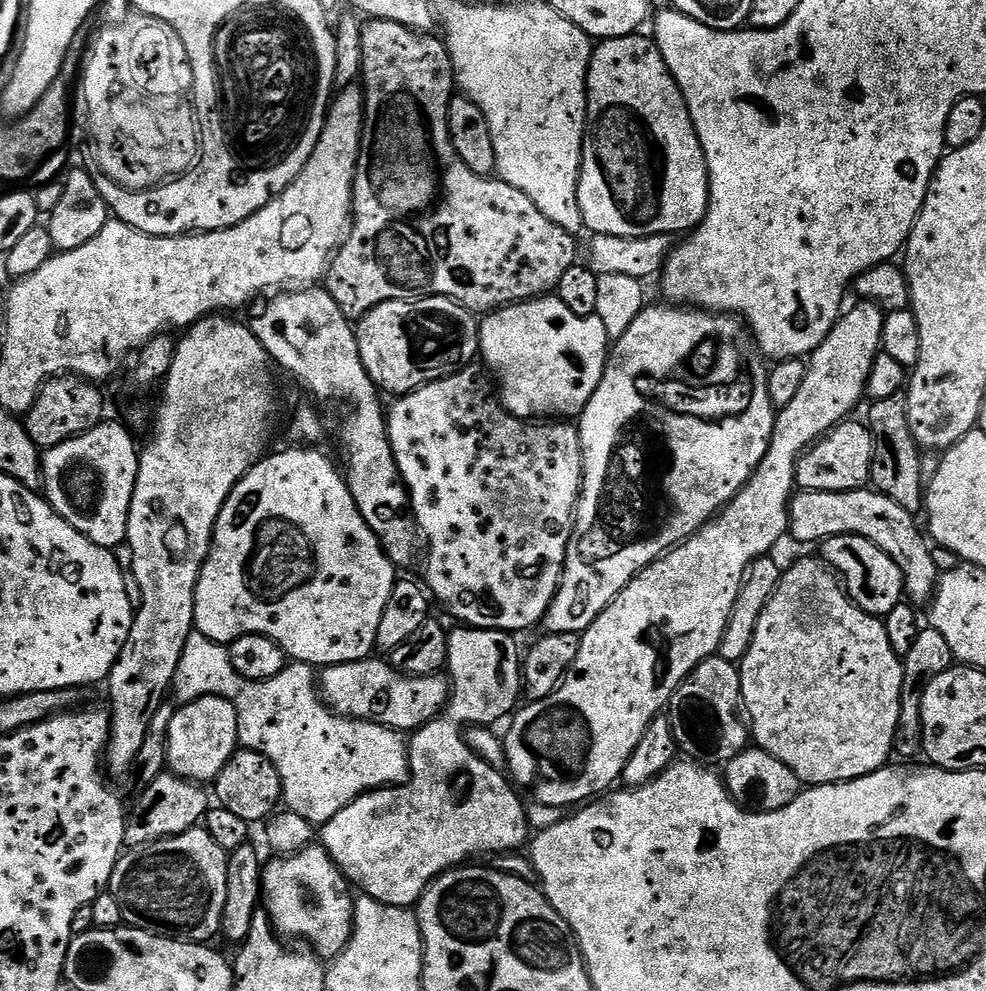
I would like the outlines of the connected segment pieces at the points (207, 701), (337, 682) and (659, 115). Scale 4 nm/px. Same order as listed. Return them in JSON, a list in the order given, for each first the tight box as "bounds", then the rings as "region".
[{"bounds":[167,696,238,782],"region":[[[207,696],[176,708],[168,735],[167,767],[193,782],[215,781],[222,766],[238,750],[238,714],[229,700]]]},{"bounds":[318,659,450,734],"region":[[[376,659],[327,665],[318,676],[321,700],[340,716],[368,720],[401,734],[411,734],[441,715],[450,691],[447,675],[406,676],[392,667],[387,659]]]},{"bounds":[578,34,710,236],"region":[[[633,34],[631,36],[623,36],[622,38],[610,38],[609,40],[601,40],[595,45],[592,61],[588,67],[588,119],[584,130],[584,153],[582,154],[582,162],[580,163],[580,181],[578,182],[578,206],[582,210],[582,218],[584,219],[584,227],[589,233],[598,235],[618,235],[618,236],[648,236],[660,234],[687,234],[695,230],[701,222],[704,221],[704,215],[708,213],[708,199],[710,198],[710,190],[708,189],[708,167],[706,166],[706,158],[704,151],[700,145],[698,134],[694,130],[694,122],[690,118],[690,110],[684,101],[682,90],[678,86],[678,82],[670,74],[670,70],[666,66],[666,62],[662,58],[662,54],[658,50],[655,39],[644,37],[644,34]]]}]

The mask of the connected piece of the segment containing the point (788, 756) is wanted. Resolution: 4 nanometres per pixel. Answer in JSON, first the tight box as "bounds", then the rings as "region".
{"bounds":[738,559,904,785],"region":[[[823,559],[796,560],[789,568],[787,565],[783,569],[770,602],[766,602],[766,610],[762,610],[762,618],[758,618],[758,626],[754,630],[754,642],[750,642],[750,650],[744,655],[738,667],[744,710],[750,721],[750,736],[755,747],[786,762],[786,766],[790,766],[790,770],[794,770],[796,777],[805,785],[844,784],[847,780],[857,780],[863,776],[869,776],[870,773],[885,767],[891,761],[888,759],[893,759],[892,743],[894,742],[894,730],[898,726],[900,717],[904,661],[894,650],[894,646],[890,644],[890,634],[886,634],[883,619],[879,616],[872,616],[866,610],[858,607],[844,591],[836,573],[824,563]]]}

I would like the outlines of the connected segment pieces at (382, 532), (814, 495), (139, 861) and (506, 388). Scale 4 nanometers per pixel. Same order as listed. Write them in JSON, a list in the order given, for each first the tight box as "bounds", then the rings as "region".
[{"bounds":[251,286,418,570],"region":[[[308,286],[297,292],[300,292],[296,296],[297,317],[284,316],[279,320],[276,316],[264,316],[261,320],[251,321],[252,333],[260,339],[273,361],[279,367],[281,364],[290,375],[296,376],[297,382],[310,395],[317,396],[320,400],[341,400],[344,403],[344,417],[340,420],[340,429],[337,430],[336,436],[340,439],[341,450],[344,451],[343,467],[346,469],[348,489],[362,518],[366,518],[370,530],[374,530],[378,542],[384,547],[384,553],[392,559],[397,569],[404,570],[416,560],[418,529],[415,519],[410,515],[408,490],[401,481],[398,462],[390,446],[386,408],[385,405],[380,405],[381,393],[362,366],[353,321],[342,314],[338,302],[334,302],[334,298],[330,298],[330,294],[320,286]]]},{"bounds":[788,490,940,605],"region":[[[875,490],[854,492],[797,491],[788,509],[788,532],[800,544],[829,540],[832,536],[861,536],[881,548],[902,570],[905,597],[913,605],[927,605],[936,594],[940,572],[935,568],[933,545],[929,537],[916,525],[917,517],[902,510],[894,498]]]},{"bounds":[110,826,228,942],"region":[[[197,826],[186,830],[181,836],[171,836],[165,840],[159,840],[153,844],[144,844],[141,848],[128,848],[121,855],[118,863],[114,866],[114,874],[112,875],[112,883],[110,891],[114,898],[118,898],[118,906],[122,906],[122,914],[124,915],[123,923],[133,928],[147,928],[150,932],[163,934],[173,938],[179,938],[185,942],[208,942],[211,936],[219,937],[222,929],[222,910],[226,906],[226,870],[228,869],[228,853],[222,850],[222,846],[218,846],[218,842],[214,842],[214,838],[210,838],[207,828]]]},{"bounds":[480,294,610,420],"region":[[[552,294],[495,309],[480,320],[480,356],[498,385],[501,404],[519,420],[579,417],[594,390],[598,390],[598,382],[602,382],[609,355],[610,341],[604,322],[596,315],[574,314],[566,302]]]}]

